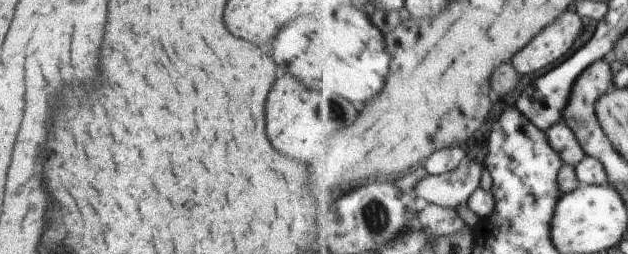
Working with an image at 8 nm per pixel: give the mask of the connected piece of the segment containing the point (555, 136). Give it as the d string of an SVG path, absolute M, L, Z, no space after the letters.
M565 119L554 125L547 133L553 147L562 155L566 164L577 167L588 156L574 129Z

